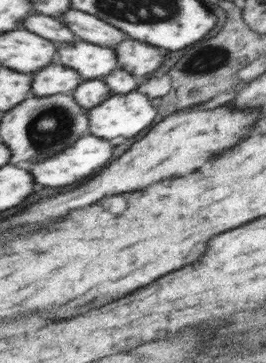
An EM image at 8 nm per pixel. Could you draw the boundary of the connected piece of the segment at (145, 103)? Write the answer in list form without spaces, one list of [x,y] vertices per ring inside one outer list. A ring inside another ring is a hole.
[[[142,91],[109,94],[101,104],[88,109],[88,134],[97,138],[133,138],[145,130],[157,116],[158,108]]]

